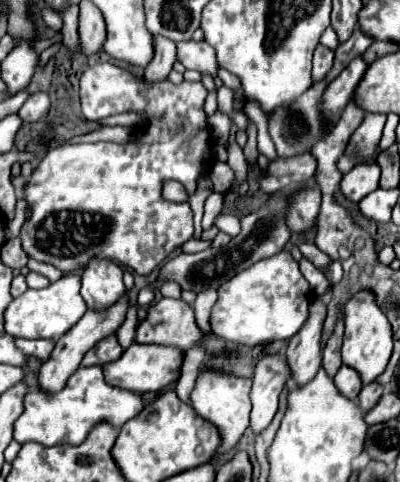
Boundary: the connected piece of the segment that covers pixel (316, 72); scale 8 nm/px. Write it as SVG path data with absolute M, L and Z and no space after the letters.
M319 44L315 48L315 54L313 54L313 82L319 82L325 78L325 74L331 70L333 66L333 50L325 48L323 44Z

